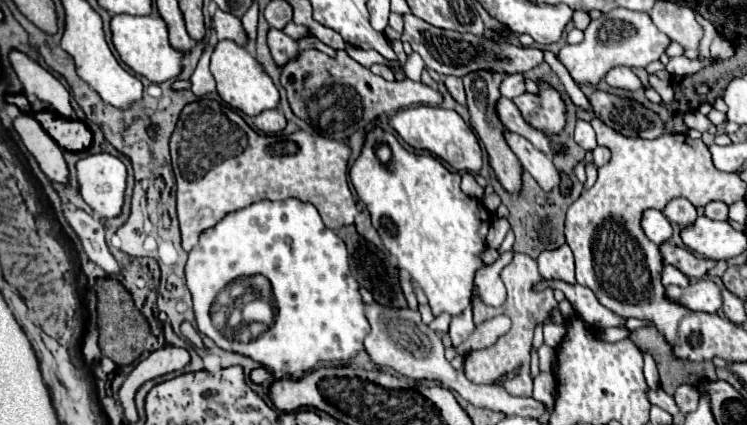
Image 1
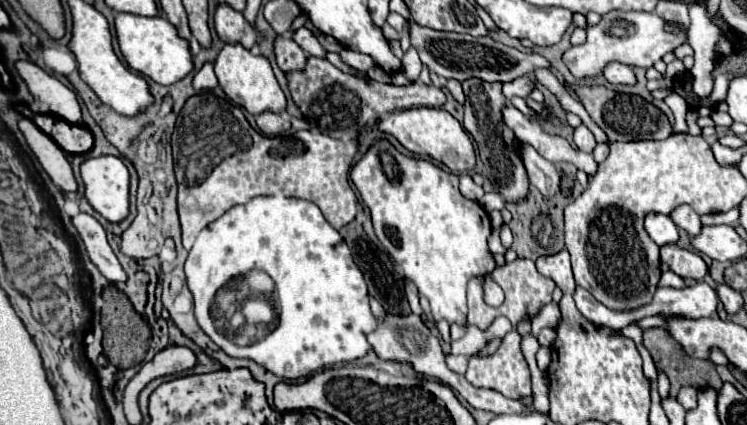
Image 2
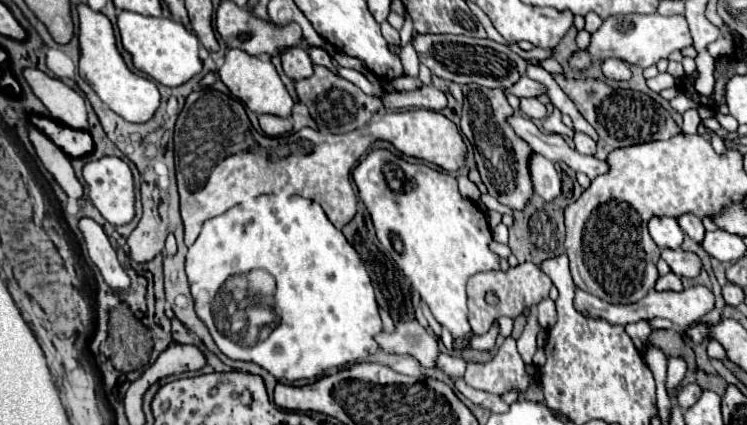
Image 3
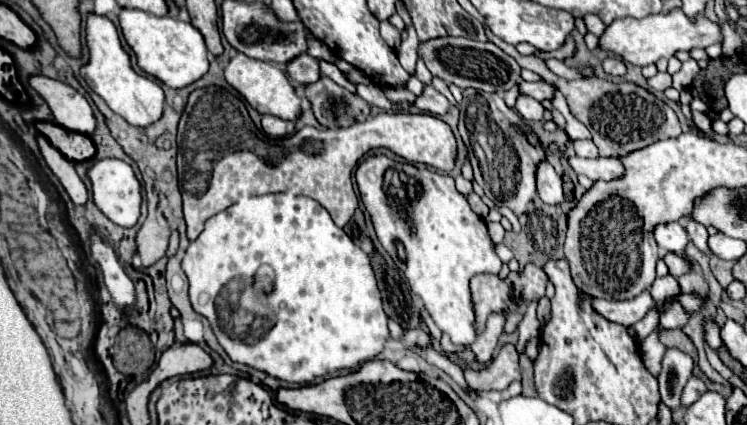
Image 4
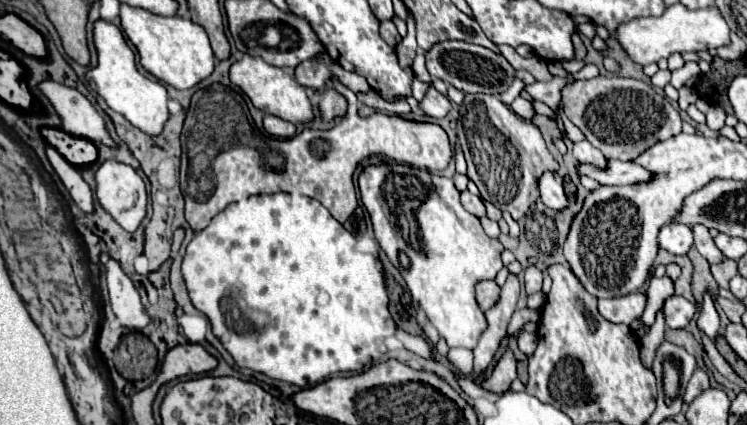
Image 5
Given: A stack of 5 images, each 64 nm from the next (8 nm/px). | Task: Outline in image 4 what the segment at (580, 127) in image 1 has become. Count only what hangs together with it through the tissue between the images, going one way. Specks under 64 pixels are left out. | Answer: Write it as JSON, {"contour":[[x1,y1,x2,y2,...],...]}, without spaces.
{"contour":[[576,140,572,146,580,158,598,158,598,148,592,144,592,140]]}

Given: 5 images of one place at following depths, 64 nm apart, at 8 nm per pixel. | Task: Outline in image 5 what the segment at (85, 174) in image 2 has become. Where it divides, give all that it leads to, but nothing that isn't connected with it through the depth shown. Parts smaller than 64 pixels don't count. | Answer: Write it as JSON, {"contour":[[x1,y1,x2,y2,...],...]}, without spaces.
{"contour":[[108,160,104,162,98,172,96,172,96,182,98,182,98,190,96,196,100,200,100,204,114,216,114,220,128,232,136,232,136,228,142,224,142,220,146,218,146,204,148,204,148,194,146,194,146,184,144,180,136,174,136,170,132,166,120,164,116,160]]}

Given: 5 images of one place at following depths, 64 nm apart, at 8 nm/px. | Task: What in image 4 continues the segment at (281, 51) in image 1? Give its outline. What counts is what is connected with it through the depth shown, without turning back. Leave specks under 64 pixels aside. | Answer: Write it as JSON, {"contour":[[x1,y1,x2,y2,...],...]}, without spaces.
{"contour":[[310,54,300,56,300,60,292,60,288,64,288,76,298,84,314,84,320,78,320,64]]}

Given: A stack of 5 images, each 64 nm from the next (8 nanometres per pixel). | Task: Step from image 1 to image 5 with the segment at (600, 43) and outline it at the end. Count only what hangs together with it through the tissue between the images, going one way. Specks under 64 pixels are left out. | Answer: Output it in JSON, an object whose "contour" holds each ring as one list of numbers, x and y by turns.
{"contour":[[676,2,674,6,666,8,664,16,636,18,622,24,616,32,616,38,634,62,646,66,650,62,668,58,674,52,700,52,730,46,730,28,718,6,710,6,706,10,688,10,684,4]]}

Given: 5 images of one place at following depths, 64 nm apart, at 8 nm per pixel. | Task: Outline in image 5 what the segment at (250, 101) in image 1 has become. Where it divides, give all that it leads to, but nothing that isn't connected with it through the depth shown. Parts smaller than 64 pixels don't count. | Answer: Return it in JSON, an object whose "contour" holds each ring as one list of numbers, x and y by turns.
{"contour":[[244,56,240,62,232,64,230,68,230,80,242,88,252,104,262,110,264,114,272,114,272,116,278,116,282,120,288,120,292,124,304,124,304,122,312,122,316,116,314,116,314,108,308,100,308,94,306,94,306,88,300,86,296,82,296,78,292,74,288,74,286,70,278,68,278,66,272,66,268,62,264,62,262,58,254,58,254,56]]}

